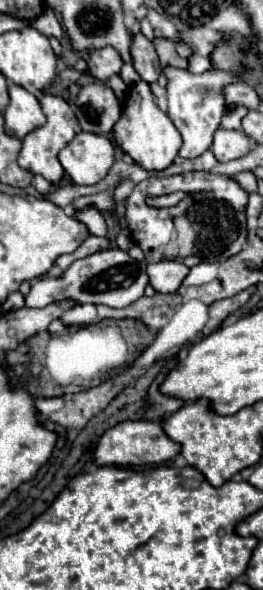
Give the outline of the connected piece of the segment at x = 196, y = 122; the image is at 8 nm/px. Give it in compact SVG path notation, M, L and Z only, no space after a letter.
M167 68L167 100L169 100L169 118L175 124L175 128L183 136L183 146L179 150L181 158L197 158L205 150L209 150L213 142L213 132L221 126L225 102L221 96L221 88L225 84L237 82L227 72L203 72L203 74L191 74L187 70L179 68Z

